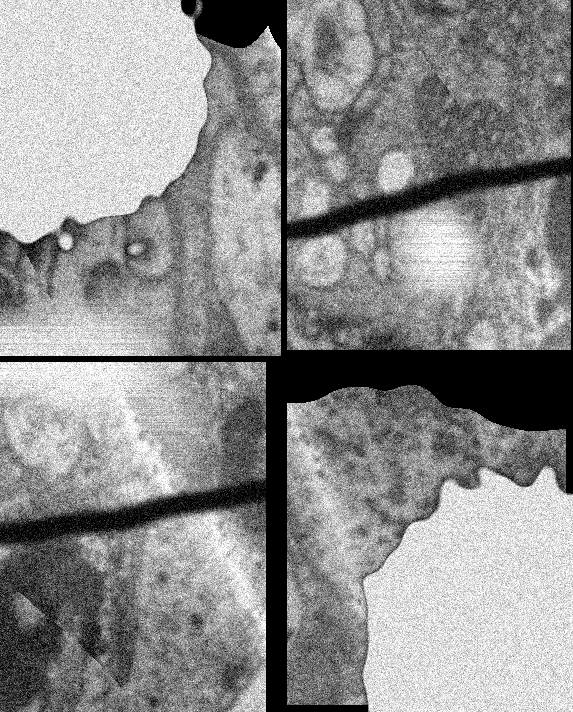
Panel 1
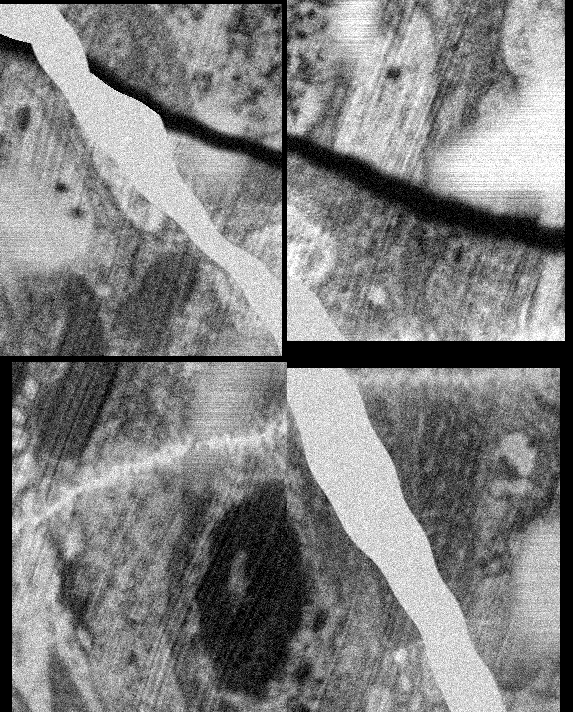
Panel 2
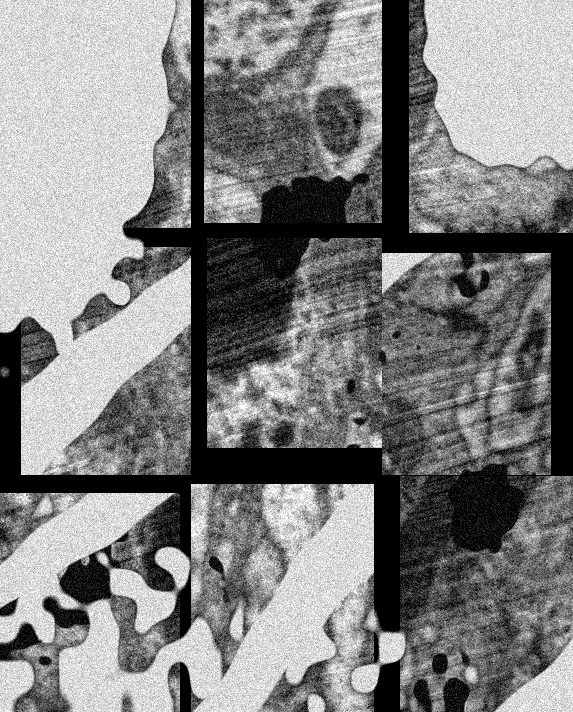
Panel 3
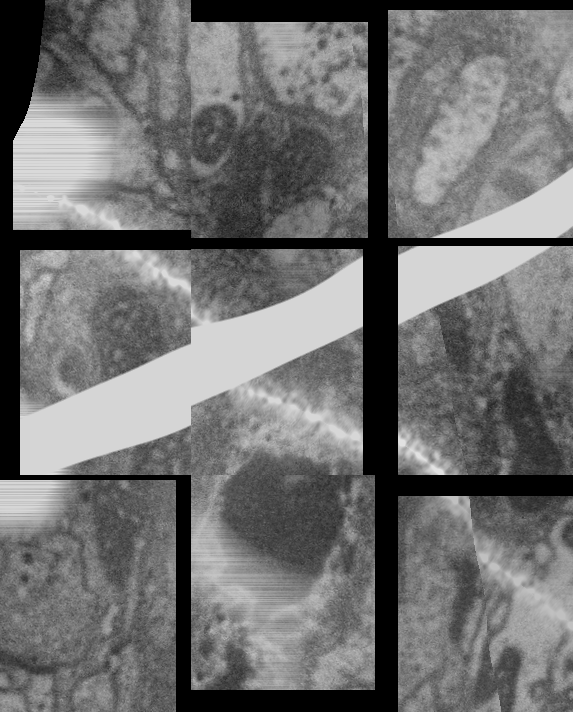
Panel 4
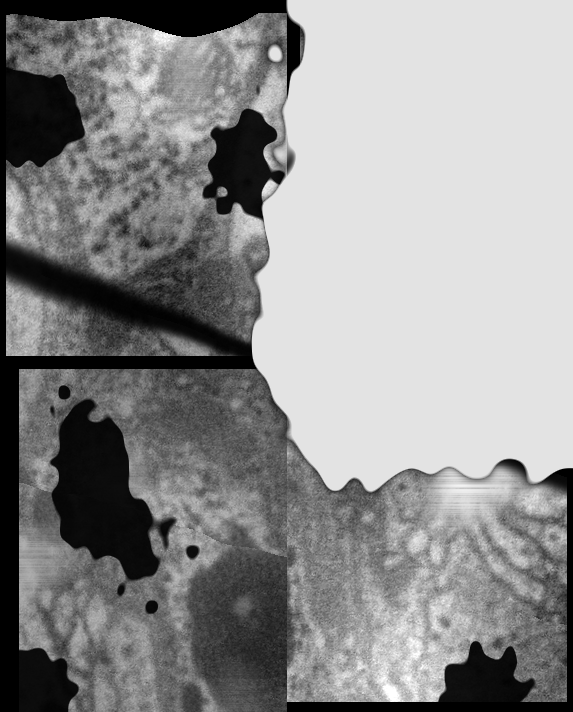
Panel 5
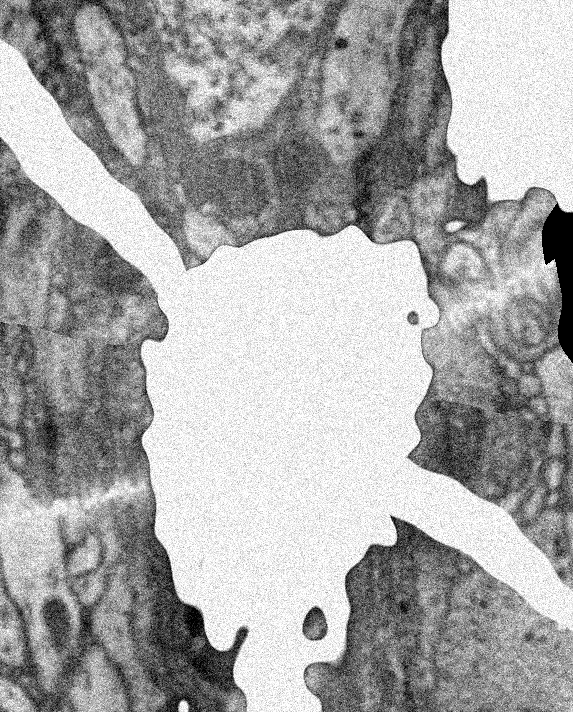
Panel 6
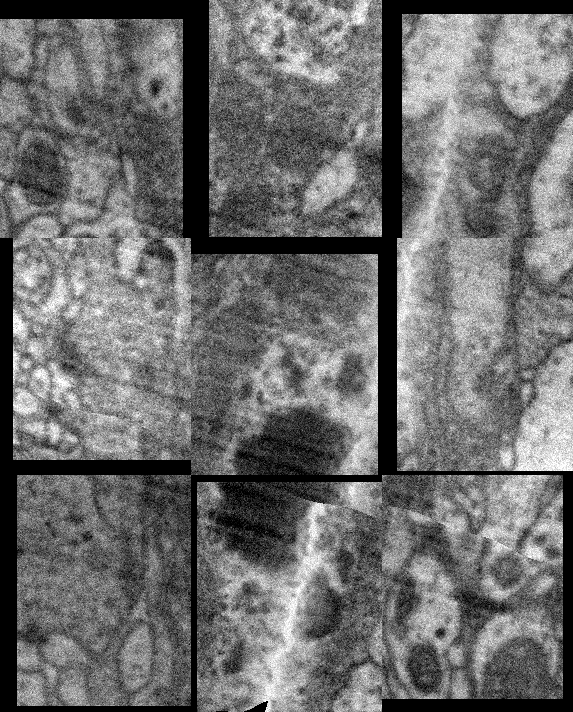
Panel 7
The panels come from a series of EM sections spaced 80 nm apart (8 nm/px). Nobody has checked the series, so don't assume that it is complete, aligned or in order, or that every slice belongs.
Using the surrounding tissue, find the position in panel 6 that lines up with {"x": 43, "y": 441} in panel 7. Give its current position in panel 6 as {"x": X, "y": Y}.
{"x": 535, "y": 503}

